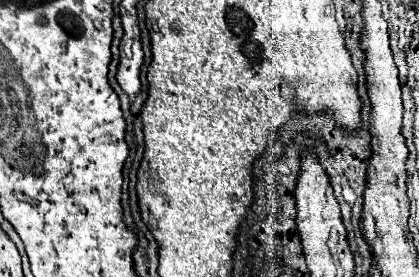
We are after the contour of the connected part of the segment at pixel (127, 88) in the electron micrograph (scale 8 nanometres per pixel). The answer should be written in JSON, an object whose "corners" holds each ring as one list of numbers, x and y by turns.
{"corners":[[136,40,132,44,132,58,130,60,120,60,118,64,118,72,116,72,116,82,120,84,120,88,128,94,134,96,140,90,140,66,142,66,144,54,140,48,140,40]]}

